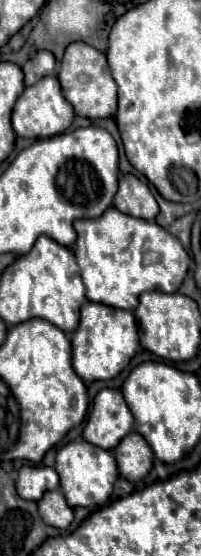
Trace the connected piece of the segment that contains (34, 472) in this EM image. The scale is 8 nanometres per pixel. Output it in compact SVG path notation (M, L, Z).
M21 467L17 477L17 493L23 499L39 501L47 489L59 487L59 475L53 467Z

